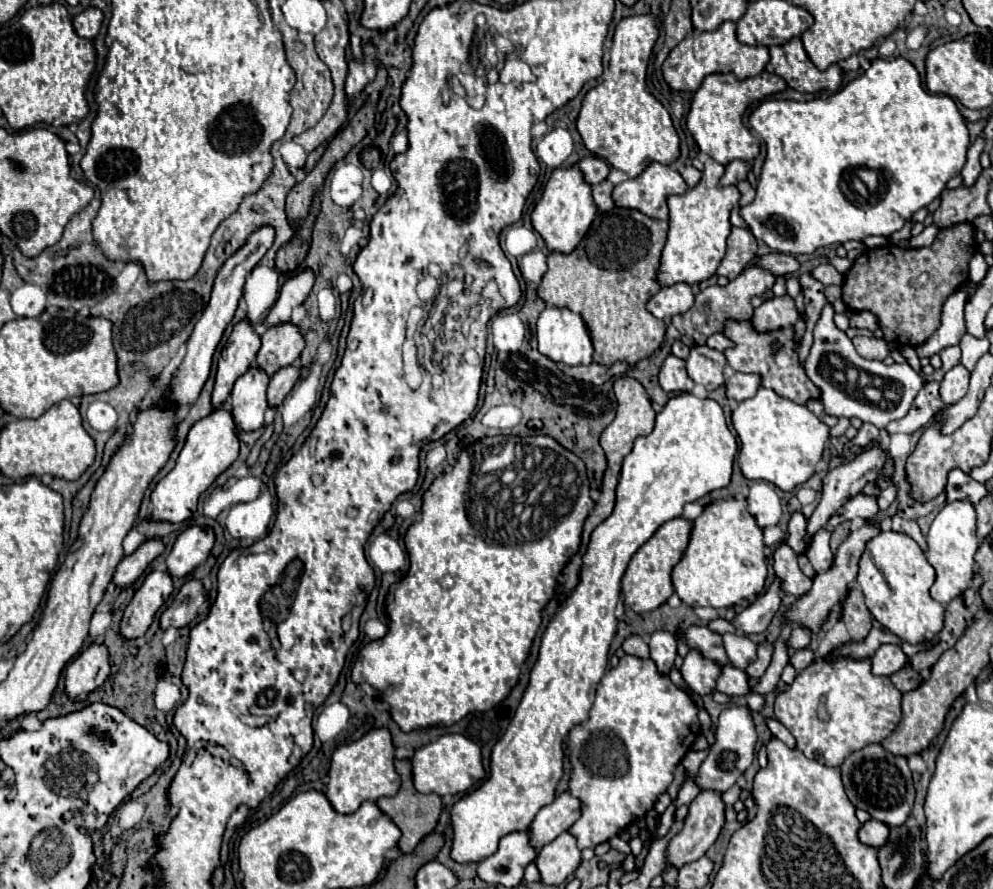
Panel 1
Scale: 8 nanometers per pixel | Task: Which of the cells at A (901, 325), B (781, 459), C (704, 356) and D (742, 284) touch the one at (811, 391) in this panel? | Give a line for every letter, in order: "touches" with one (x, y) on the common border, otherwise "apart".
A: apart
B: touches (781, 396)
C: touches (725, 358)
D: touches (733, 319)

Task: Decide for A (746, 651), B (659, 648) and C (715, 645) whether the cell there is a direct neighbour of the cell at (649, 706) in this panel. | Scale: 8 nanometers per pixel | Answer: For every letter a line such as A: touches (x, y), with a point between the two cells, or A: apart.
A: apart
B: touches (657, 668)
C: apart

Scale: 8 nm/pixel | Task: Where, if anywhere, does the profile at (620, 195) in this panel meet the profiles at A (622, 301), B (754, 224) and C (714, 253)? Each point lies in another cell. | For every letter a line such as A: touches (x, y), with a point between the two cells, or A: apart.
A: touches (640, 212)
B: apart
C: touches (666, 201)

